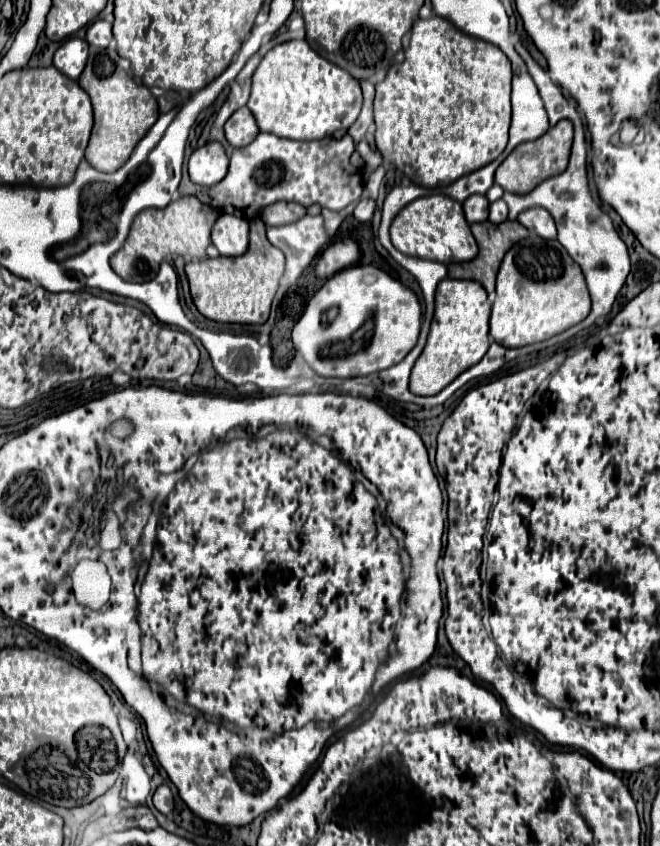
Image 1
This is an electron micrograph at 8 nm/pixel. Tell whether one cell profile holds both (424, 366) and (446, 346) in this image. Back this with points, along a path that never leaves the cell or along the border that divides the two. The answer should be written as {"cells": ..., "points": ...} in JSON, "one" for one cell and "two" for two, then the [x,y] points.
{"cells":"one","points":[[430,353]]}

